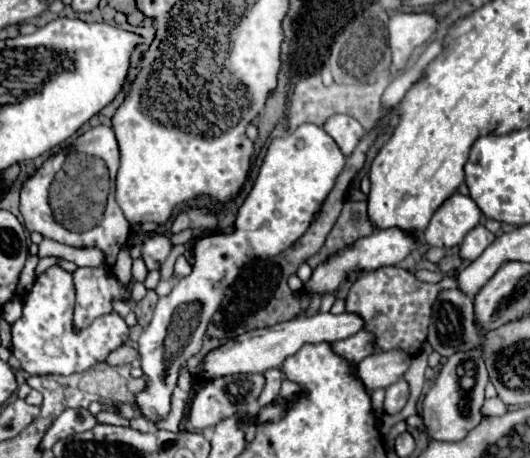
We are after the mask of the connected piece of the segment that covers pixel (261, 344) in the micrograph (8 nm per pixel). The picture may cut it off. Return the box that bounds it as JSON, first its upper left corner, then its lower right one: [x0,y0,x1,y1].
[204,312,366,378]

